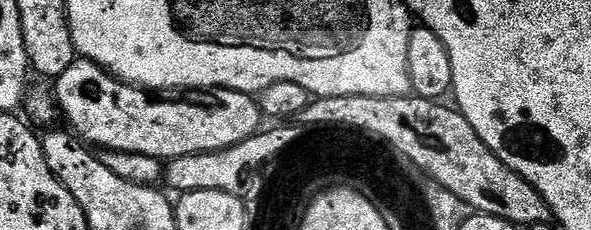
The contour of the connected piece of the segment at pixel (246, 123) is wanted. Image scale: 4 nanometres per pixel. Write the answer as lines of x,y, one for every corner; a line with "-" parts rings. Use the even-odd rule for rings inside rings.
76,58
65,74
54,77
53,84
58,111
67,115
74,135
99,150
149,155
166,162
185,154
237,146
261,128
258,99
228,88
199,90
192,100
154,100
144,89
116,80
99,64
82,58

